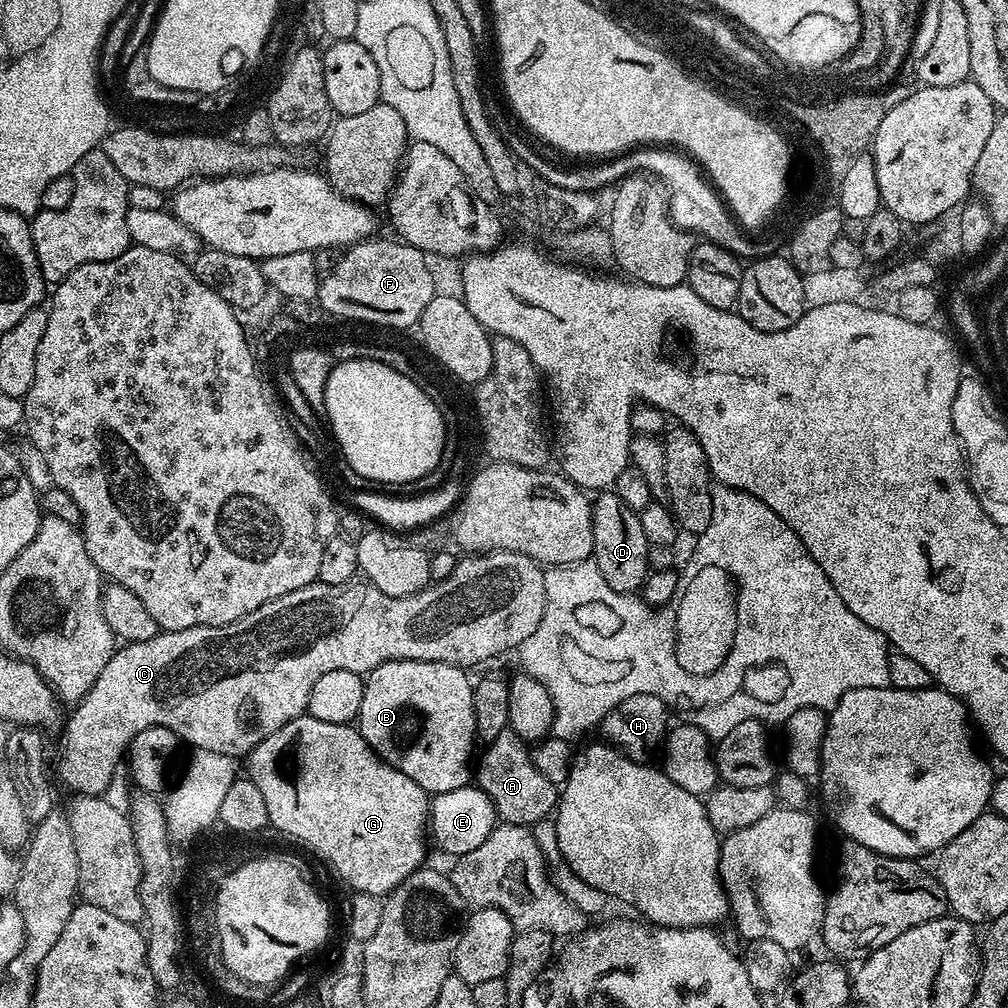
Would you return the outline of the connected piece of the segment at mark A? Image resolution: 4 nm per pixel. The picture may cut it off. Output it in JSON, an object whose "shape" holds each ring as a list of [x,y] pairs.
{"shape":[[[506,731],[498,734],[480,756],[480,765],[474,768],[474,784],[494,802],[497,817],[505,824],[531,826],[540,819],[551,817],[558,807],[558,788],[534,766],[529,745],[518,734]]]}

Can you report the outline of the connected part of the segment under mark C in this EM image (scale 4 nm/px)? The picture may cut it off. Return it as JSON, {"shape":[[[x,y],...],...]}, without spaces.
{"shape":[[[486,552],[483,554],[468,554],[463,558],[457,559],[454,566],[454,574],[450,574],[450,578],[445,580],[438,580],[429,583],[428,587],[422,589],[418,594],[410,594],[409,596],[403,596],[402,598],[394,598],[390,594],[382,594],[382,590],[378,590],[378,586],[365,582],[363,579],[357,578],[350,584],[343,584],[342,586],[330,586],[329,584],[321,584],[319,582],[315,584],[307,584],[302,586],[302,590],[290,590],[290,594],[282,594],[282,598],[274,598],[270,602],[266,602],[262,606],[258,606],[258,610],[254,610],[250,614],[246,614],[246,618],[238,618],[238,622],[230,622],[226,626],[198,626],[197,628],[191,628],[190,630],[178,630],[177,632],[166,632],[163,630],[157,631],[154,638],[150,638],[146,642],[134,642],[133,644],[125,643],[123,646],[117,647],[112,657],[106,666],[103,666],[102,672],[98,674],[97,680],[92,686],[90,686],[88,693],[84,698],[79,701],[71,709],[72,717],[68,720],[68,733],[64,736],[64,749],[60,752],[60,780],[66,787],[72,791],[72,794],[83,794],[86,796],[99,796],[107,793],[106,790],[112,784],[112,775],[116,772],[116,767],[121,767],[122,761],[125,759],[128,747],[132,745],[132,739],[138,734],[142,734],[142,730],[150,730],[154,726],[162,726],[166,730],[174,730],[174,734],[178,734],[181,741],[185,745],[193,744],[196,750],[200,752],[213,752],[214,754],[222,754],[223,756],[231,756],[233,758],[247,757],[248,753],[253,748],[258,746],[258,742],[262,742],[266,738],[270,738],[270,734],[274,734],[274,730],[278,730],[282,726],[286,726],[286,722],[290,722],[294,718],[305,715],[308,711],[308,703],[310,702],[310,690],[314,690],[314,682],[318,682],[318,678],[322,678],[322,674],[328,673],[330,670],[350,670],[351,672],[358,672],[361,674],[367,674],[372,672],[378,666],[382,666],[386,662],[391,660],[417,660],[418,662],[442,662],[443,664],[449,664],[455,668],[463,668],[465,670],[472,670],[475,664],[484,664],[487,660],[492,660],[495,656],[500,656],[503,652],[519,649],[522,642],[526,642],[526,638],[530,638],[530,634],[534,634],[534,630],[538,630],[538,622],[542,622],[542,614],[546,610],[546,582],[544,581],[545,569],[541,565],[537,564],[535,560],[530,559],[526,554],[518,554],[517,552]]]}

